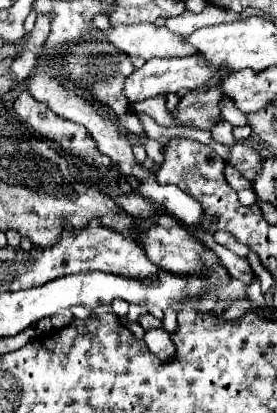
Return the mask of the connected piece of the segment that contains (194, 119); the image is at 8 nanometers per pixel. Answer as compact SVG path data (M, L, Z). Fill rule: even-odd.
M220 87L188 91L180 99L178 111L172 115L182 125L190 125L196 129L212 129L218 121L222 121L222 111L220 111L222 97L224 93Z

